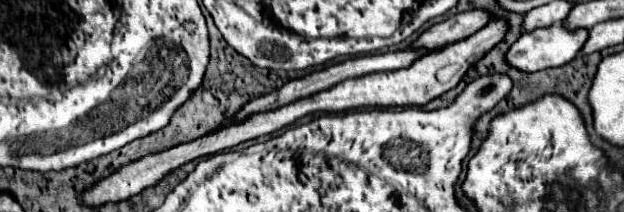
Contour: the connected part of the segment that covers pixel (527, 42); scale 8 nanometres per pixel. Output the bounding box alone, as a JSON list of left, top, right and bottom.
[507,25,589,73]

